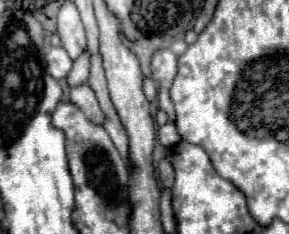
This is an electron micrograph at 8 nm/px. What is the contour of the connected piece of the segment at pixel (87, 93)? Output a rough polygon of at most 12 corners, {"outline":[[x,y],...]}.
{"outline":[[89,83],[71,87],[71,103],[93,123],[103,123],[103,111]]}

